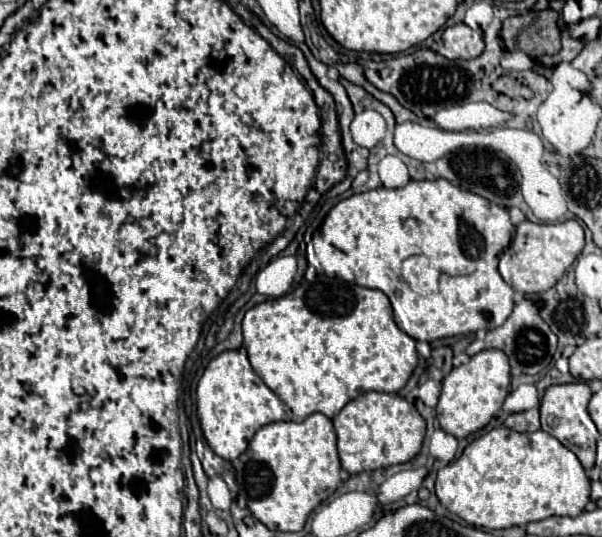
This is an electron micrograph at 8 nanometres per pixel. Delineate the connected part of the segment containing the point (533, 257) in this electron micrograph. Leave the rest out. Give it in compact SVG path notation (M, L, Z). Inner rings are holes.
M570 219L556 225L542 225L524 221L516 227L516 235L510 247L500 257L502 279L520 295L548 291L564 275L564 271L576 261L584 249L584 229L578 221Z

